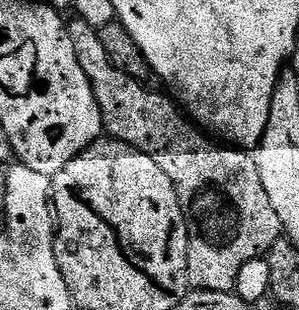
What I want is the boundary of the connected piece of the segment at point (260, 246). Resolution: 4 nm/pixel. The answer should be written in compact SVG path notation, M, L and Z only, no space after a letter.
M81 17L74 18L72 23L67 24L68 32L74 41L74 47L78 53L78 59L82 65L96 94L97 101L100 102L100 115L104 118L104 131L113 139L120 139L123 143L128 143L131 147L137 147L139 151L145 151L151 159L165 171L176 183L176 191L179 193L181 200L186 201L186 214L190 220L190 234L188 237L188 282L193 288L202 291L231 291L235 292L236 282L238 281L238 273L242 273L242 265L246 265L246 261L251 259L259 259L267 256L268 250L271 249L282 237L282 228L278 221L278 212L274 210L274 205L270 202L270 196L266 194L266 189L262 185L262 173L258 173L258 165L256 164L255 154L249 153L244 149L237 149L232 145L223 145L219 147L215 143L215 138L209 137L181 108L178 106L175 98L167 99L160 91L151 91L144 83L139 83L132 75L127 75L123 66L117 65L111 57L106 53L106 49L102 45L97 28L87 23L86 19Z

